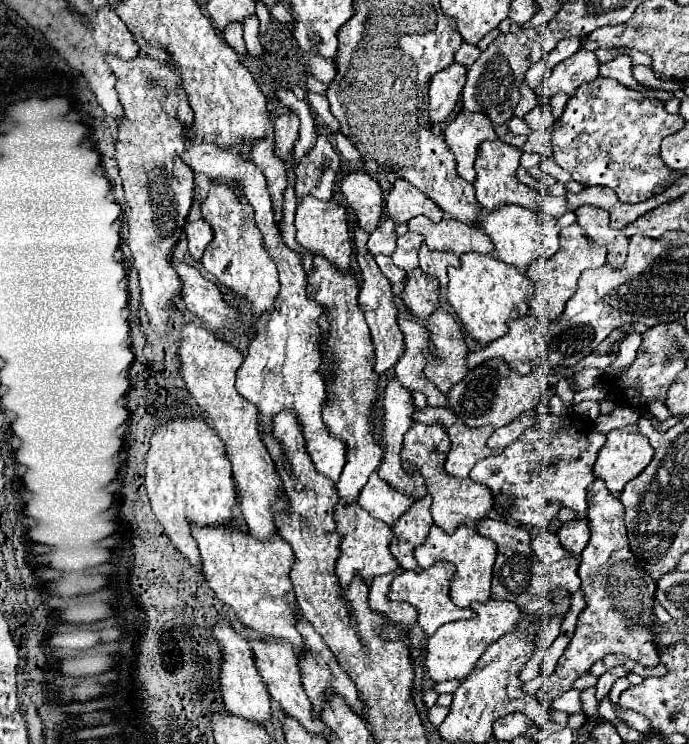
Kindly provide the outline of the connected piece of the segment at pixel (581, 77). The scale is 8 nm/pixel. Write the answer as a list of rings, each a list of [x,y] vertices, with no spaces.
[[[578,50],[572,58],[560,62],[550,78],[546,78],[546,98],[550,100],[554,94],[564,92],[566,96],[574,96],[580,84],[592,82],[598,78],[598,60],[594,52],[588,50]]]

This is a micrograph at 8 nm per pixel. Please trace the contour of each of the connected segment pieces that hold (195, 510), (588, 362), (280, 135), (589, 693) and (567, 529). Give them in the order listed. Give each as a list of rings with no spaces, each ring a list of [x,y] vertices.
[[[186,416],[158,426],[150,438],[150,450],[146,454],[144,486],[152,512],[174,546],[190,560],[190,564],[200,568],[196,540],[190,534],[190,522],[200,526],[230,524],[230,508],[236,502],[236,486],[222,440],[202,418]]]
[[[590,354],[590,356],[582,358],[582,362],[578,362],[578,364],[572,366],[571,369],[573,372],[579,372],[584,370],[584,368],[598,368],[598,370],[606,372],[606,368],[608,368],[614,360],[616,360],[616,356],[610,356],[610,358],[608,358],[608,354],[604,354],[604,356],[600,356],[600,354]]]
[[[290,112],[272,122],[274,122],[274,136],[276,136],[276,156],[288,162],[294,142],[298,140],[298,116]]]
[[[594,686],[586,688],[586,690],[582,690],[580,700],[582,700],[582,711],[588,715],[588,718],[594,723],[594,727],[596,727],[604,719],[597,714],[599,703],[594,694],[596,694]]]
[[[580,518],[576,522],[566,522],[558,530],[558,538],[562,542],[562,548],[570,550],[570,554],[580,560],[580,554],[582,554],[584,546],[588,544],[588,538],[590,538],[590,528],[586,526],[584,518]]]

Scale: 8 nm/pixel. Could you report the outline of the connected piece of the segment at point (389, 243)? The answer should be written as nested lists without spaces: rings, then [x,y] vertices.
[[[384,218],[374,232],[370,234],[368,240],[368,250],[376,256],[376,254],[386,254],[390,256],[396,248],[396,234],[394,234],[394,222],[390,218]]]

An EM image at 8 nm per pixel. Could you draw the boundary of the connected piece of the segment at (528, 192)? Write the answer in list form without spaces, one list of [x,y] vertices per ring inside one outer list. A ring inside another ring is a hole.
[[[494,140],[494,142],[484,142],[480,146],[480,152],[478,152],[478,160],[476,160],[476,182],[474,182],[474,188],[476,188],[476,200],[480,202],[482,208],[486,210],[496,210],[500,208],[502,204],[516,204],[516,206],[522,206],[522,208],[528,208],[536,214],[544,214],[542,212],[542,192],[534,190],[534,188],[528,188],[526,184],[522,184],[518,178],[516,178],[516,170],[518,170],[518,160],[522,156],[522,150],[520,148],[514,148],[514,146],[506,146],[502,144],[500,140]]]

